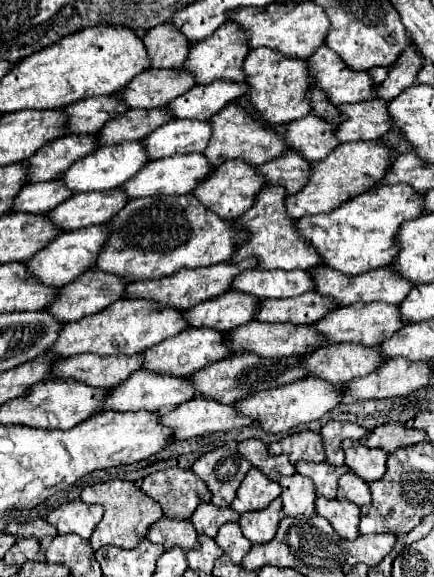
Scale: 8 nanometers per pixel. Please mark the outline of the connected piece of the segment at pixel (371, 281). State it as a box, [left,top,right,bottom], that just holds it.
[314,267,414,305]

